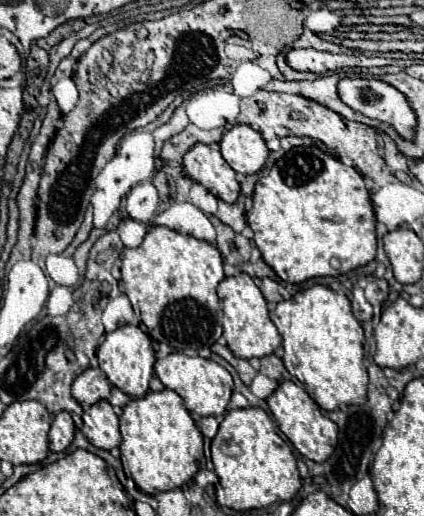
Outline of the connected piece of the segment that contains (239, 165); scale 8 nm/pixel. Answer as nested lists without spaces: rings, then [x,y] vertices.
[[[236,124],[222,136],[220,152],[232,170],[242,174],[256,174],[268,160],[264,138],[246,124]]]

